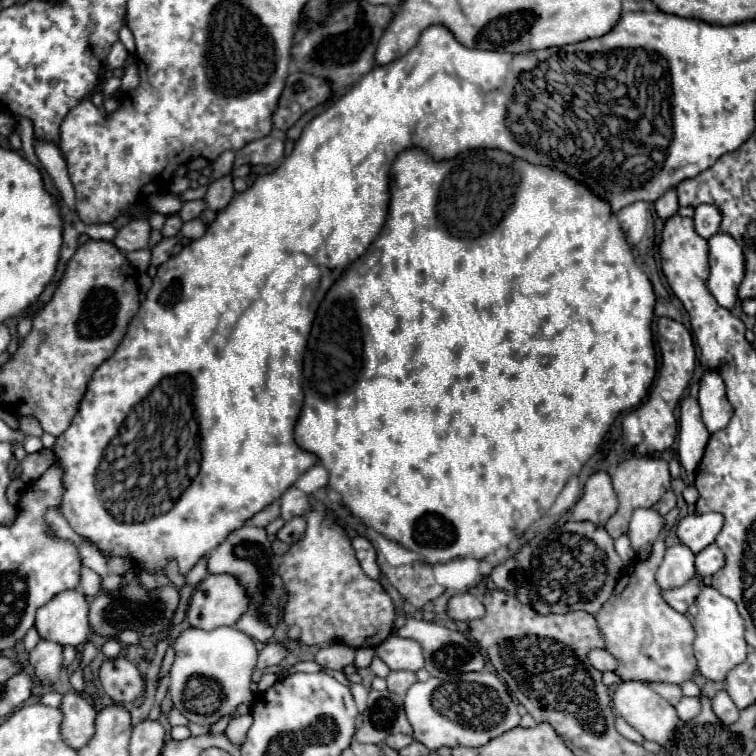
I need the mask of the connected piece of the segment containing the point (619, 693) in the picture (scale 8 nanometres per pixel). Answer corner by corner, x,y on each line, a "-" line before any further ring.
624,681
616,687
614,711
628,725
632,725
636,731
640,731
644,735
644,739
654,741
658,745
664,745
672,737
672,733
676,729
676,723
678,723
676,709
672,705
668,705
668,701
664,701
664,697
660,697
656,691
652,691
650,687
646,687
640,681

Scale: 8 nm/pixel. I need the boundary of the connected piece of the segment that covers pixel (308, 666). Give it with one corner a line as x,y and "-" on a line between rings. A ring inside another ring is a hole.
300,661
300,663
292,665
292,667
288,667
288,675
298,673
298,671
310,671
310,673
314,673
314,671
320,671
320,669
322,667
316,661

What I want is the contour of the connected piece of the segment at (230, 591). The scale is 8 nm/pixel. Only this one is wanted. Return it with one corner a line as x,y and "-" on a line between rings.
208,575
192,593
188,603
188,623
210,631
222,625
234,625
248,609
248,597
232,575

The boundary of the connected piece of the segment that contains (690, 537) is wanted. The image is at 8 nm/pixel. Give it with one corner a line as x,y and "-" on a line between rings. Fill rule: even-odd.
720,513
686,515
680,519
676,533
684,545
688,545
694,553
700,553
706,545
714,543
716,533
720,533
722,525
724,517

